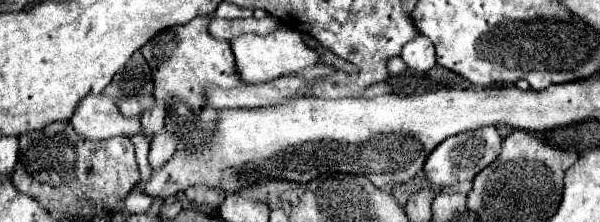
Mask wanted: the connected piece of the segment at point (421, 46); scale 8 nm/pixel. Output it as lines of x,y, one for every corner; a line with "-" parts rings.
421,34
415,40
411,40
409,44
403,46
401,58
405,60
405,64
411,70
417,70
417,72
427,72
427,70
431,70
435,66
433,44

